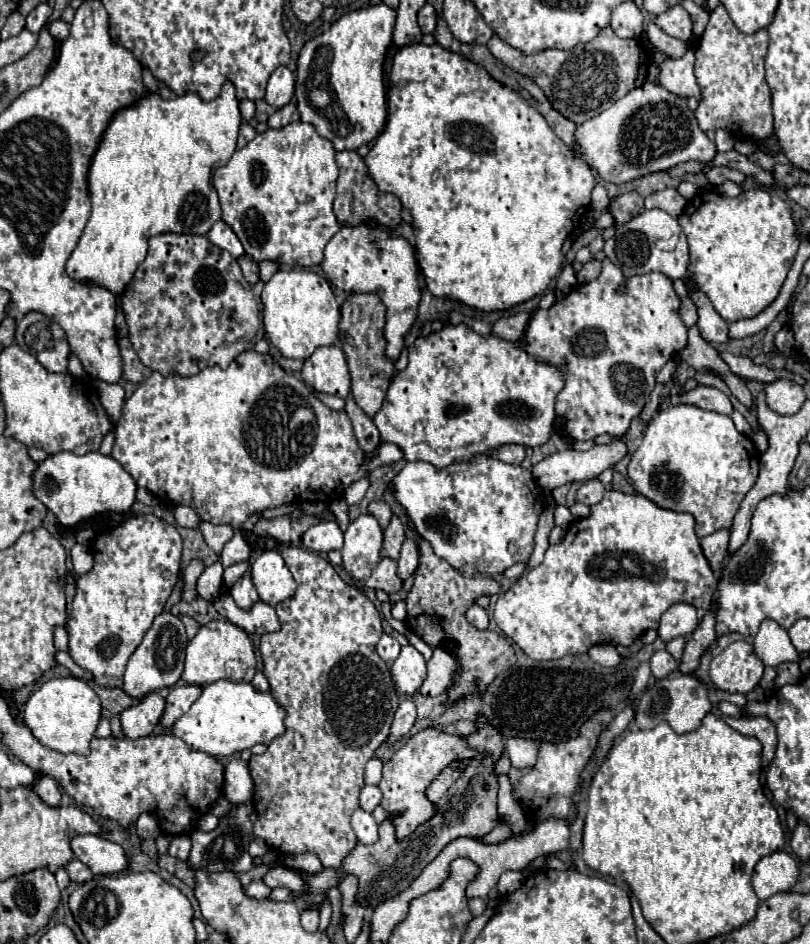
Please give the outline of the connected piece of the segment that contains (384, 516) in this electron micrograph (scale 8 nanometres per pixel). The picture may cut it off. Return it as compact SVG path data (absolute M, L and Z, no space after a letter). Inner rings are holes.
M370 502L368 512L370 512L372 516L376 516L376 518L378 518L378 522L380 522L380 526L382 526L382 528L386 528L386 526L388 526L390 516L392 516L392 510L388 508L388 504L386 504L386 502Z

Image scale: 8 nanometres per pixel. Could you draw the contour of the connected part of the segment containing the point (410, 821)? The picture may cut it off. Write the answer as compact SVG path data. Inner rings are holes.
M428 728L428 730L414 734L394 754L394 758L384 764L382 780L378 784L378 788L384 794L380 806L388 812L398 840L404 840L406 836L410 836L420 824L428 822L436 814L436 804L432 804L428 796L424 796L428 784L432 784L432 780L436 780L436 776L440 776L440 772L448 768L448 764L456 760L472 760L472 756L476 756L476 750L468 748L462 736L446 734L436 728Z

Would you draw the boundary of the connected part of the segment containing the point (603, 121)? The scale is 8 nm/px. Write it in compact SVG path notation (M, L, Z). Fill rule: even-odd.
M654 82L630 90L600 116L578 126L576 142L578 148L574 148L574 152L580 154L606 182L614 184L662 172L688 160L708 162L716 154L714 142L698 128L686 98L672 96L672 92Z

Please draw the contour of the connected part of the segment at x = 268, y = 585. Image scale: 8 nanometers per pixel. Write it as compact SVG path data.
M274 550L262 552L250 566L250 574L260 600L270 606L290 598L296 590L296 582L290 570L286 568L282 556Z

